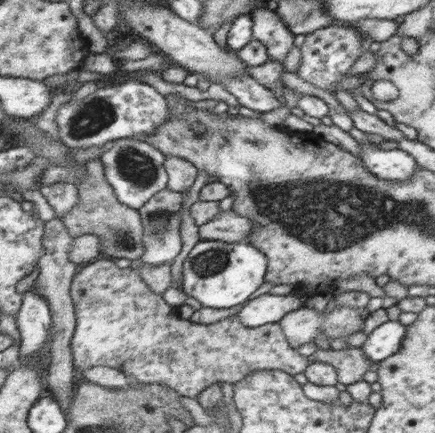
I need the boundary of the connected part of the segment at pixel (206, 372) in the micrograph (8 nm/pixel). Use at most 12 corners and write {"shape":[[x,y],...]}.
{"shape":[[112,258],[73,278],[75,368],[199,398],[260,370],[338,381],[359,348],[302,356],[280,323],[182,320]]}

